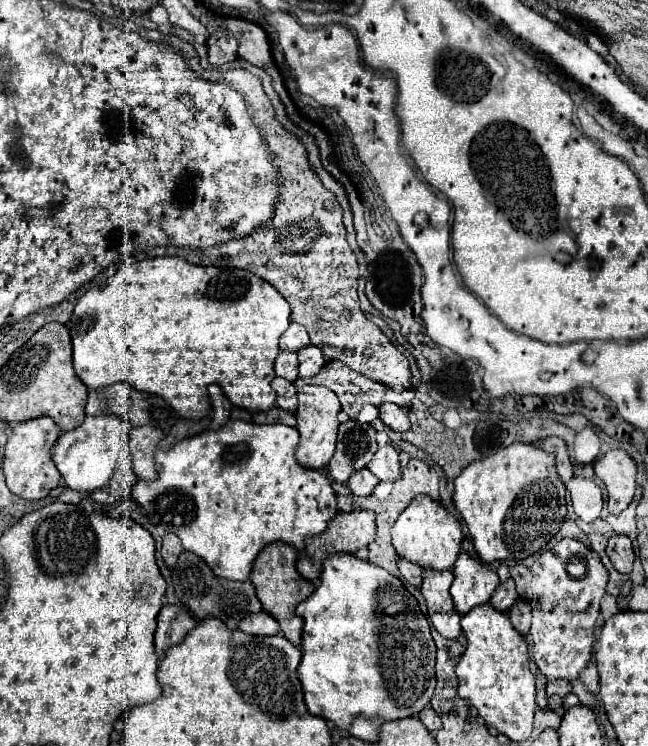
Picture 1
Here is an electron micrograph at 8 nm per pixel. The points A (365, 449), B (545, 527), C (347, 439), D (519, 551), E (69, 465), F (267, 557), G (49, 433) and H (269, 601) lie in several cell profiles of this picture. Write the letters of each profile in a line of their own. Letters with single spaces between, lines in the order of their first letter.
A C
B D
E
F H
G

